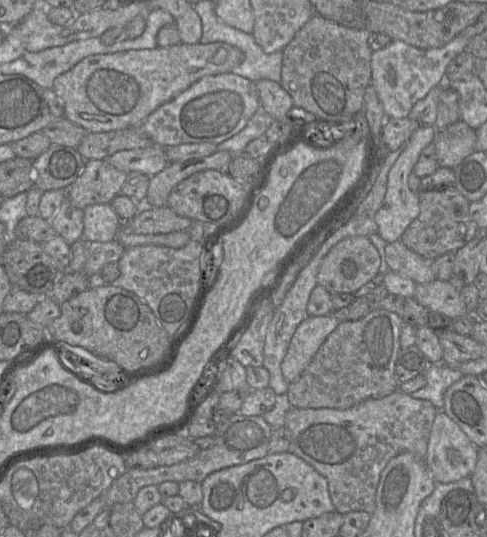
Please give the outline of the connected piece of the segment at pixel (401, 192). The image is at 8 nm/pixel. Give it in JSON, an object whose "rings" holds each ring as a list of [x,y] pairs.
{"rings":[[[420,124],[410,136],[405,144],[404,151],[400,154],[389,171],[386,194],[381,207],[375,215],[375,221],[378,225],[378,234],[387,243],[400,240],[406,228],[420,213],[419,196],[418,193],[410,190],[408,177],[413,172],[413,167],[423,149],[434,142],[436,132],[437,130],[434,125]]]}

